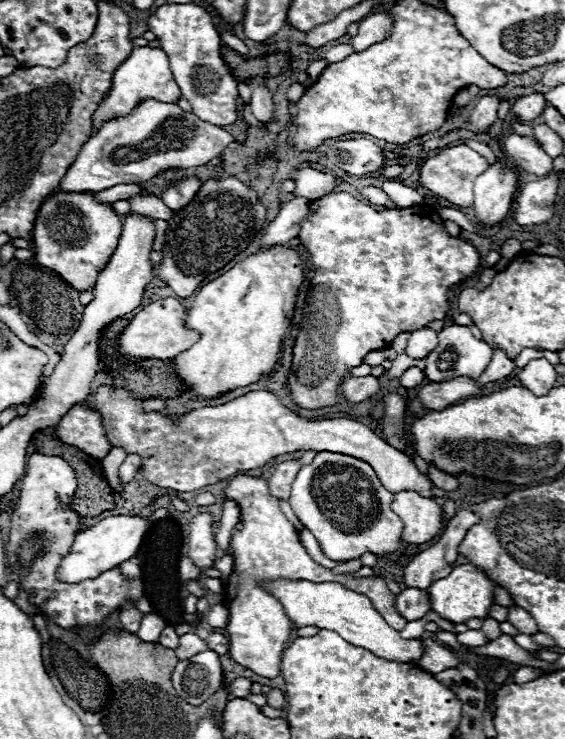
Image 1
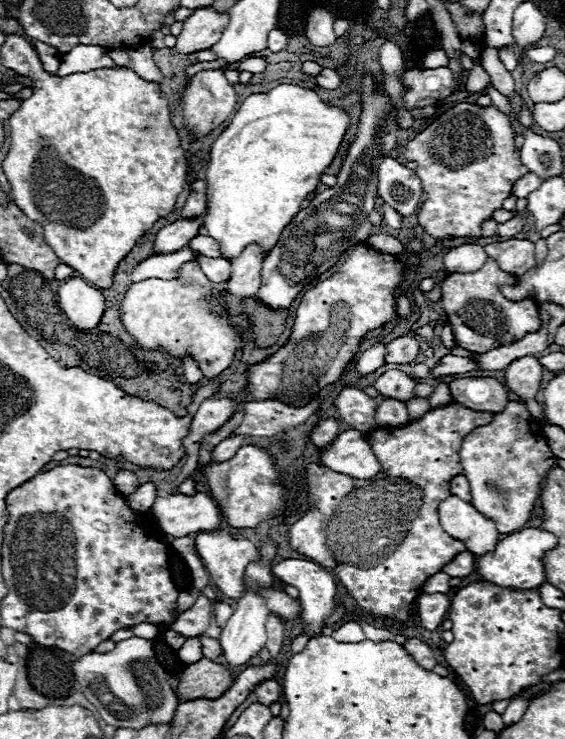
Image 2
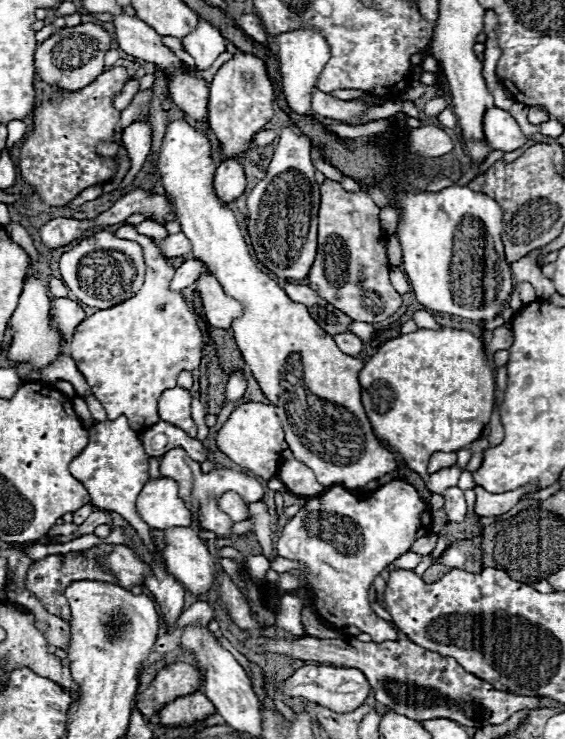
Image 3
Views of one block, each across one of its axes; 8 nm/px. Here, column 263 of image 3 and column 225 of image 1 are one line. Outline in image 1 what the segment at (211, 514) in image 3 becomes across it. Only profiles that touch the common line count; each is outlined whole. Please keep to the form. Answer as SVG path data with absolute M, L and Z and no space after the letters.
M238 474L228 480L224 496L240 506L240 524L242 524L242 528L236 530L230 540L230 552L234 554L234 570L226 582L226 602L230 610L226 630L230 640L230 656L238 664L264 678L276 678L280 674L280 658L288 642L292 622L284 614L280 602L262 588L258 588L256 580L262 578L290 578L290 580L302 578L310 582L340 582L350 590L366 594L372 600L374 608L390 624L390 628L396 628L398 632L404 628L406 620L396 610L394 594L388 590L382 578L376 576L356 578L354 572L334 574L332 568L320 566L308 556L296 528L288 522L288 518L280 510L282 500L270 494L266 478Z

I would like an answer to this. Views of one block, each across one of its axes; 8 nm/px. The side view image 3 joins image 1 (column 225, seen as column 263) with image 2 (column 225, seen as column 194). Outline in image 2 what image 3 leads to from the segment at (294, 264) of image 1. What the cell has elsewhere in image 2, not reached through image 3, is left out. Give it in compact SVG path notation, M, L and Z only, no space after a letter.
M280 84L266 94L250 94L232 116L232 122L214 140L206 170L206 214L204 228L220 242L222 256L232 260L250 244L258 244L266 256L278 242L282 230L300 212L300 202L312 194L324 170L334 160L338 146L348 128L348 114L340 108L324 104L312 90Z

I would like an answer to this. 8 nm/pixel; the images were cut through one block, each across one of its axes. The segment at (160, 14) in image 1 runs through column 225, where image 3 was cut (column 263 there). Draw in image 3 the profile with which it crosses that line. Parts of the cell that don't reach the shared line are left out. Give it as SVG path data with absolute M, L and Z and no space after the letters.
M238 52L232 60L224 62L220 70L214 74L210 82L210 98L208 98L208 124L216 134L222 160L242 158L248 150L256 132L262 130L266 122L272 118L272 104L274 104L274 90L268 80L268 72L264 60L254 54Z

